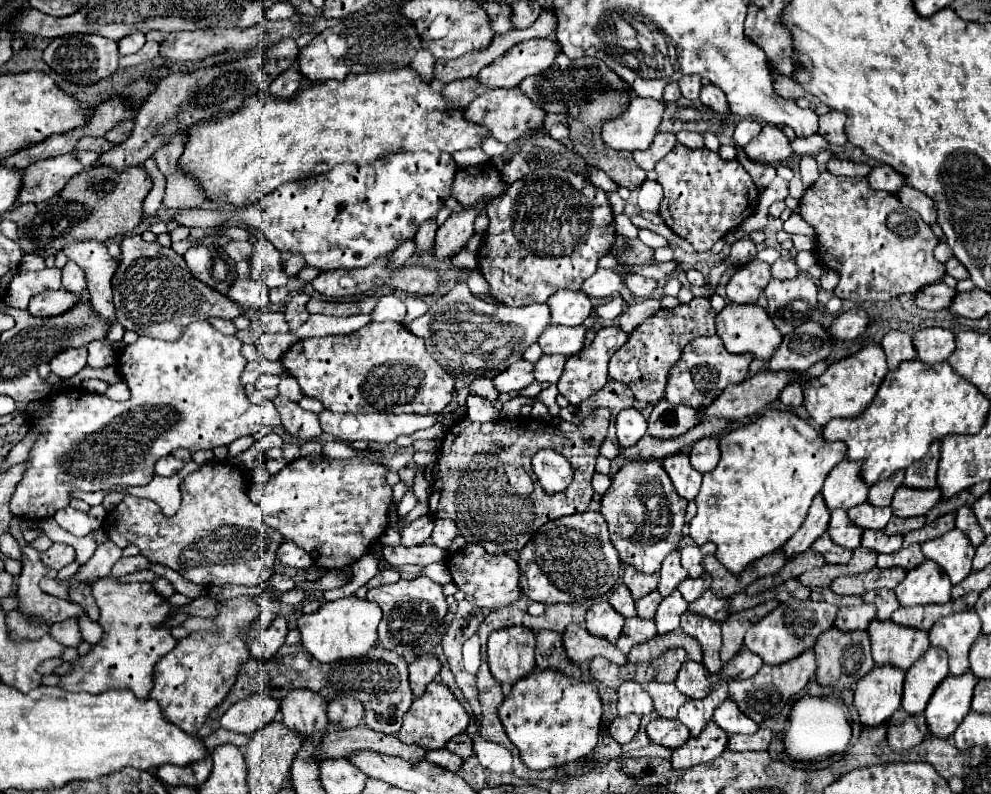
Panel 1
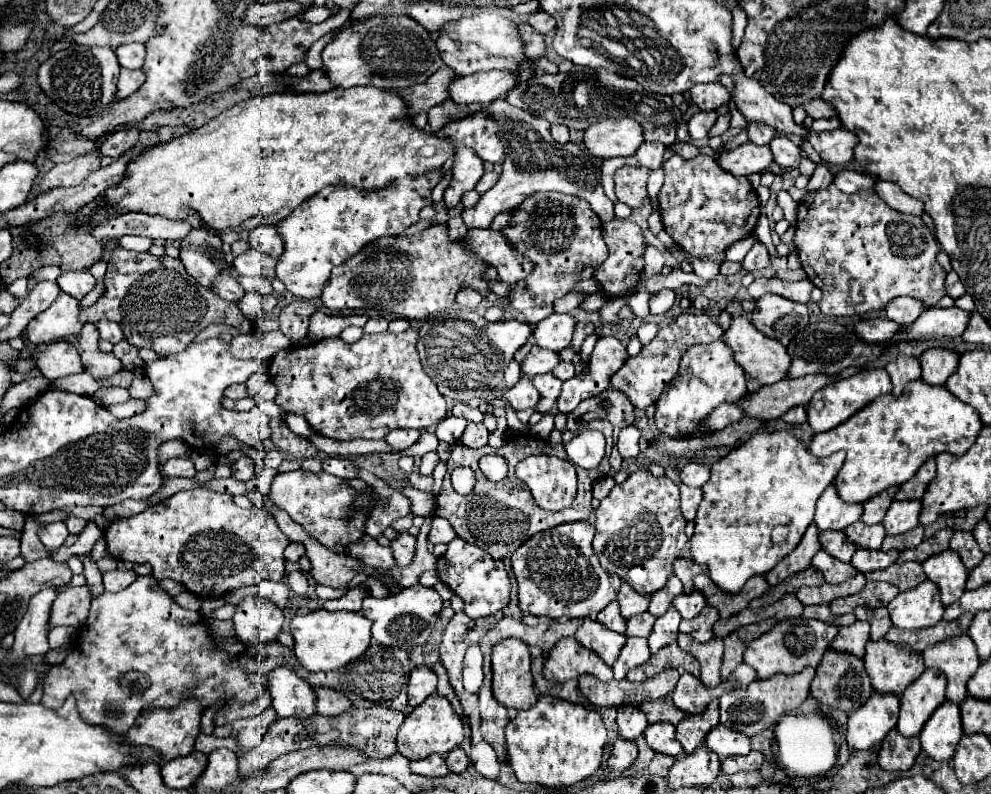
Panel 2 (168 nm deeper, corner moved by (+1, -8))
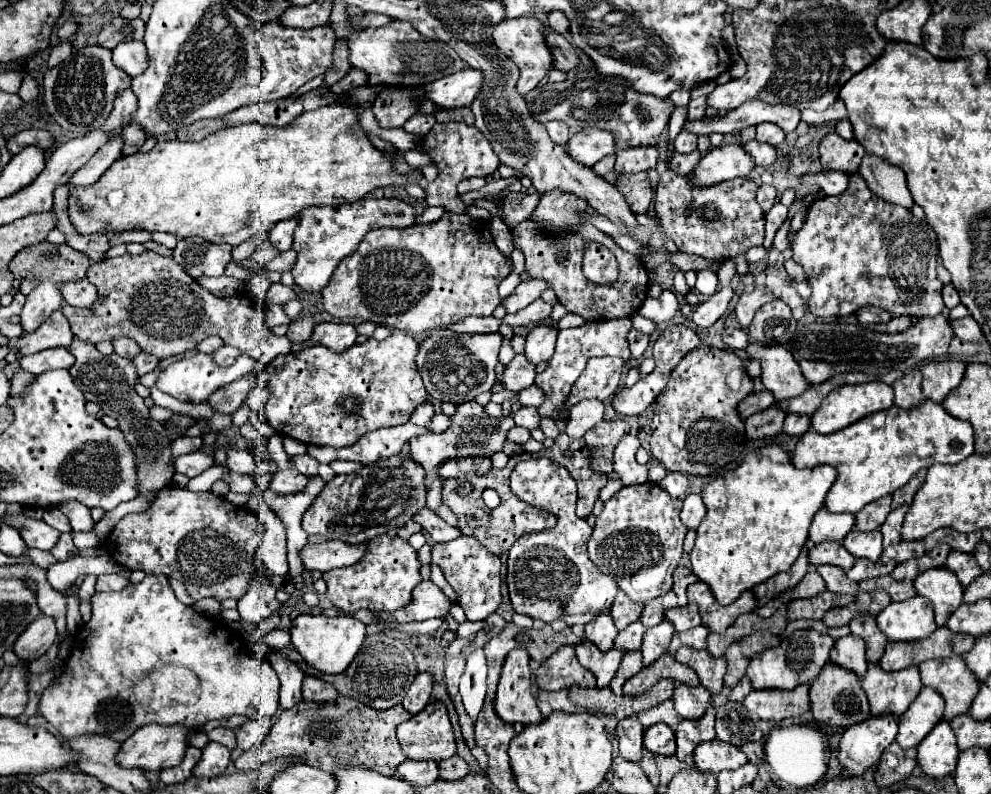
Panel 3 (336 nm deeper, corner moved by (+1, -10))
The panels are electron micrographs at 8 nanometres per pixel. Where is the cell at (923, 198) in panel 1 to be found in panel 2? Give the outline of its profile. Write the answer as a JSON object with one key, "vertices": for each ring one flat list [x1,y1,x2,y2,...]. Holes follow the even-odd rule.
{"vertices":[[877,181,877,195,895,211,899,213,909,213,909,215,925,215,925,205,917,199,913,199,911,195,903,193,895,183,891,181]]}

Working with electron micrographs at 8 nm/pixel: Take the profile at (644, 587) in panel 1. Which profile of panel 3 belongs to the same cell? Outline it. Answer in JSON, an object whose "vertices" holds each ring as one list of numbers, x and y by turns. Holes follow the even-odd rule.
{"vertices":[[619,591,617,597,615,597,615,601,613,601,613,607,611,607,611,617,615,621,615,627,621,631,629,623,637,621,639,615,641,615,641,611,643,611,641,603,633,603,623,591]]}

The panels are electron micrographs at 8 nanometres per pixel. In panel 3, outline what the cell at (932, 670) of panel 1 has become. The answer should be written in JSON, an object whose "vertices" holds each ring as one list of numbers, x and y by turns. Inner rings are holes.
{"vertices":[[923,687,913,705,905,711,905,715,899,717,899,733,897,743,903,749,917,747,929,731,943,721,943,699,937,695,937,691,931,691,929,687]]}

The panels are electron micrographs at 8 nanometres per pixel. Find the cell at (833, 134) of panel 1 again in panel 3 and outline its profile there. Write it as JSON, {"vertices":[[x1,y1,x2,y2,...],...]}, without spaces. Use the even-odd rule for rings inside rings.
{"vertices":[[829,133,823,137,821,145,819,145,819,153,821,153,821,165,823,169,833,169,833,171,843,171,847,175,851,175,853,171,857,171,865,149,855,141,847,141,843,137,839,137,837,133]]}

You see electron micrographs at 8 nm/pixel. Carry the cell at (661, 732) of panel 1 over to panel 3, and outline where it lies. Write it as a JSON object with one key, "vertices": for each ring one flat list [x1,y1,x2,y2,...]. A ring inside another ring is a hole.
{"vertices":[[655,723,645,729,643,745,655,755,675,755,675,733,665,723]]}

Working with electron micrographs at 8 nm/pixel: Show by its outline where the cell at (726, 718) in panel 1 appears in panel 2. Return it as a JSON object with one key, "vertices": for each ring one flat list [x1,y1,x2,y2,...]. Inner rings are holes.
{"vertices":[[725,725,713,727,705,739,705,745,721,759,729,755,747,755,751,751,751,739,741,733,733,733,733,729,725,729]]}

